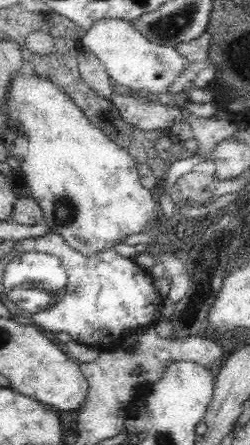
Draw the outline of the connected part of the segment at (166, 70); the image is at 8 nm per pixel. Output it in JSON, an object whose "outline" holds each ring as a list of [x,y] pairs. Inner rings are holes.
{"outline":[[[118,18],[99,19],[82,37],[81,46],[91,50],[103,64],[114,84],[131,91],[149,91],[159,95],[166,93],[171,83],[192,64],[185,61],[176,48],[149,42],[131,22]]]}

